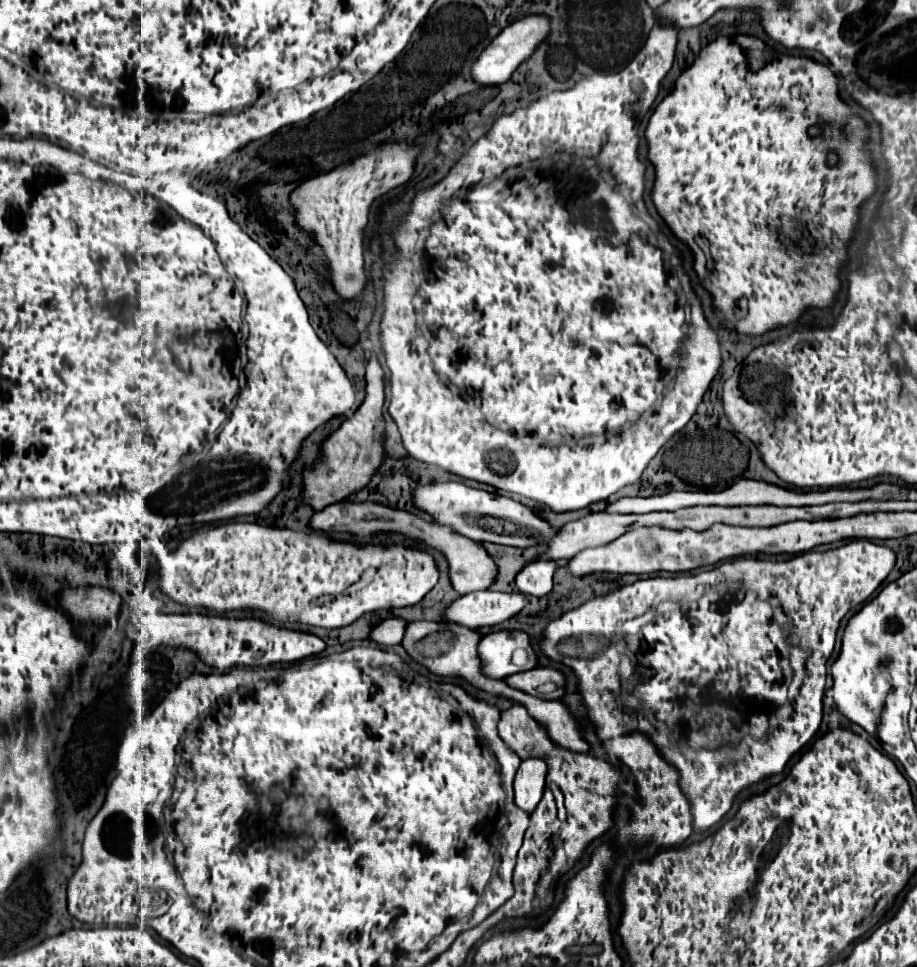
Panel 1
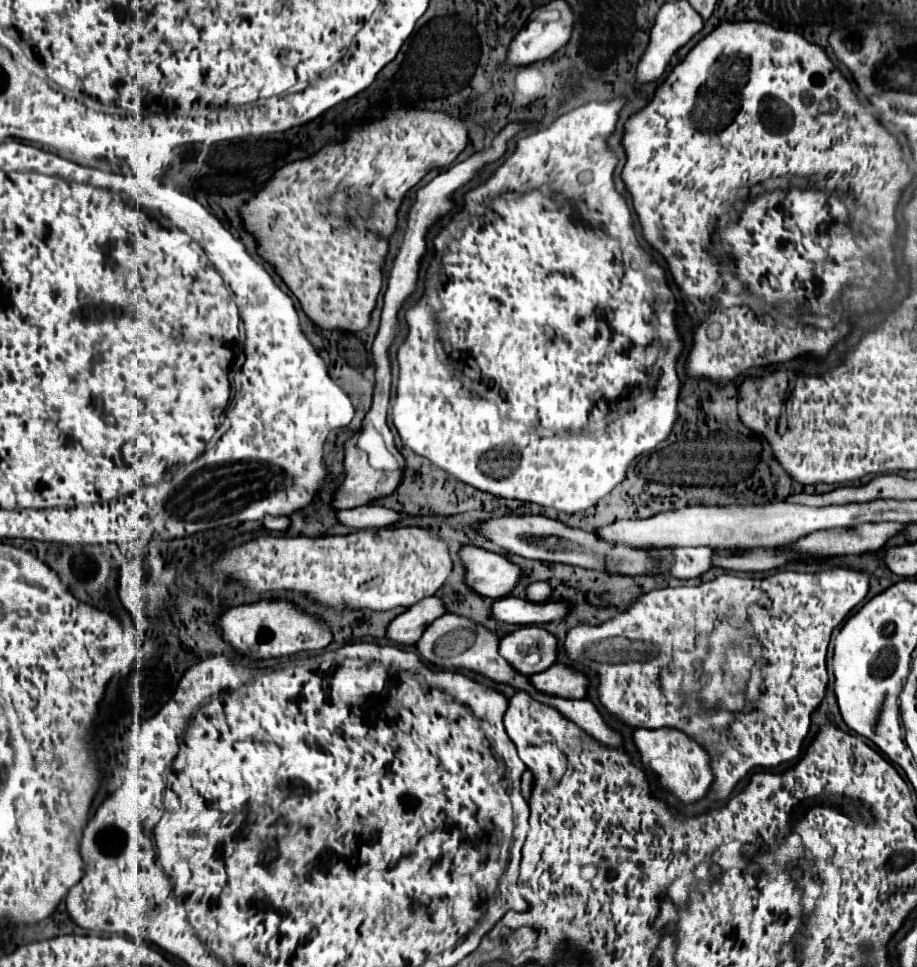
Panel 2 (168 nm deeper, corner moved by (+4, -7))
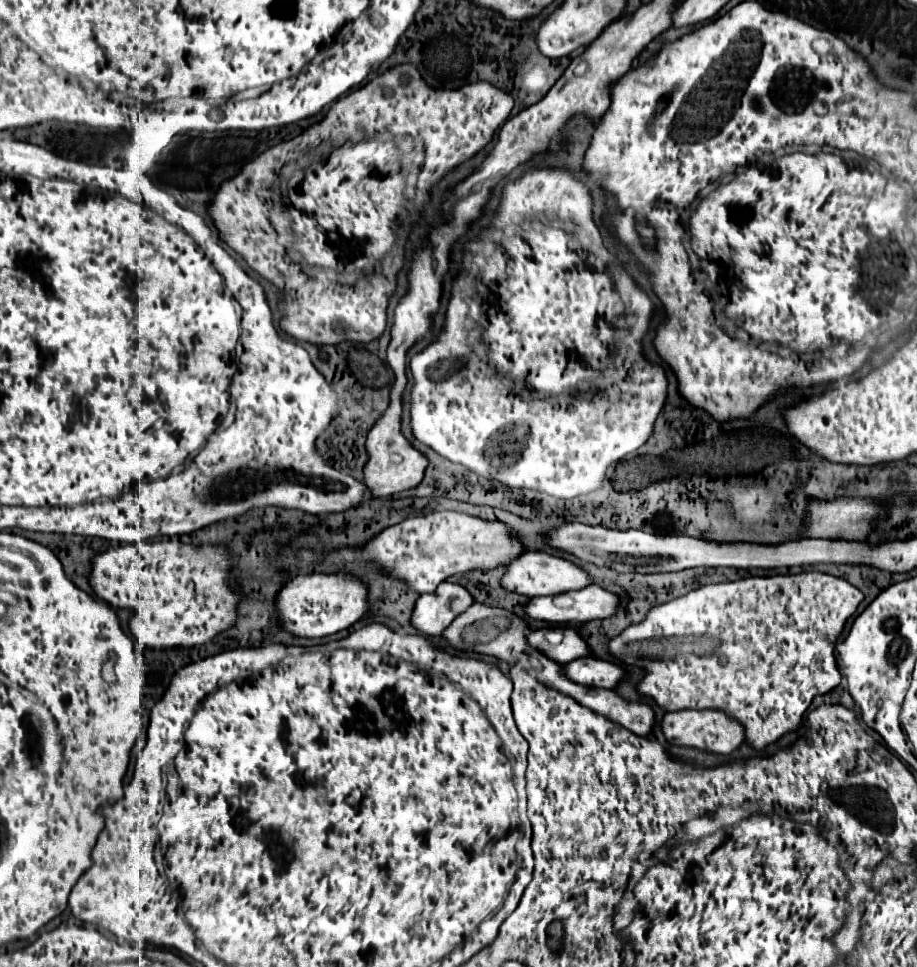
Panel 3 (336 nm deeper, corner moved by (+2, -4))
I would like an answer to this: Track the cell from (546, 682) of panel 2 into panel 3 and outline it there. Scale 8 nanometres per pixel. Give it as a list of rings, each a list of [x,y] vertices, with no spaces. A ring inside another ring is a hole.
[[[590,656],[576,658],[564,664],[560,672],[580,686],[594,686],[594,688],[614,688],[624,676],[624,672],[618,666]]]

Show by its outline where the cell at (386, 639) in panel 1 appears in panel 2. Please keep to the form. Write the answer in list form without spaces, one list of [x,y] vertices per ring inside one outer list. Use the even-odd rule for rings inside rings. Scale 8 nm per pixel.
[[[426,597],[424,601],[418,601],[416,605],[412,605],[406,613],[398,615],[390,625],[388,625],[388,637],[394,643],[402,643],[402,645],[414,645],[424,629],[438,617],[442,617],[446,613],[446,607],[442,603],[442,599],[438,597]]]

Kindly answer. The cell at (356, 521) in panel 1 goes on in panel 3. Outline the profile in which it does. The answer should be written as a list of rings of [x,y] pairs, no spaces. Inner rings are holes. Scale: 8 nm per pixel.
[[[526,552],[526,554],[514,558],[514,562],[506,564],[506,572],[500,578],[500,586],[504,590],[524,594],[528,598],[542,596],[542,594],[558,594],[558,592],[566,592],[566,590],[580,590],[588,584],[590,584],[590,578],[586,578],[586,574],[582,574],[582,570],[578,570],[578,566],[574,566],[572,562],[568,562],[564,558],[550,556],[544,552]]]

